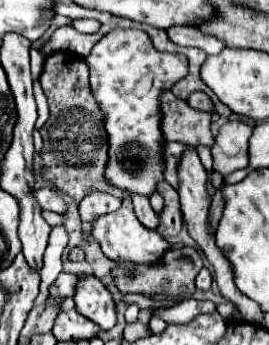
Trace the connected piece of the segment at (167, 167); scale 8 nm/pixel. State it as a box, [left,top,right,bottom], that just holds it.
[162,141,184,189]

